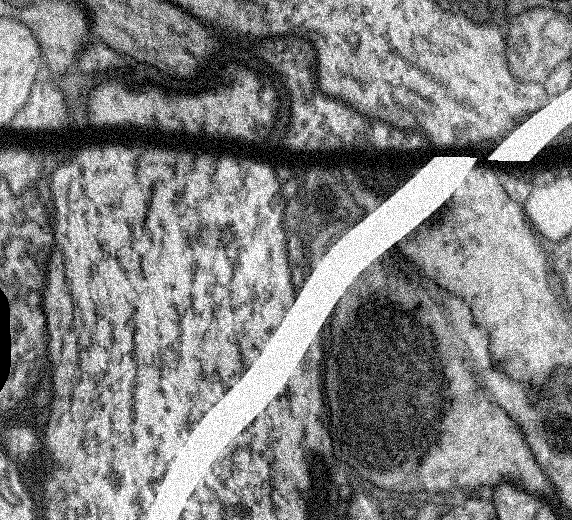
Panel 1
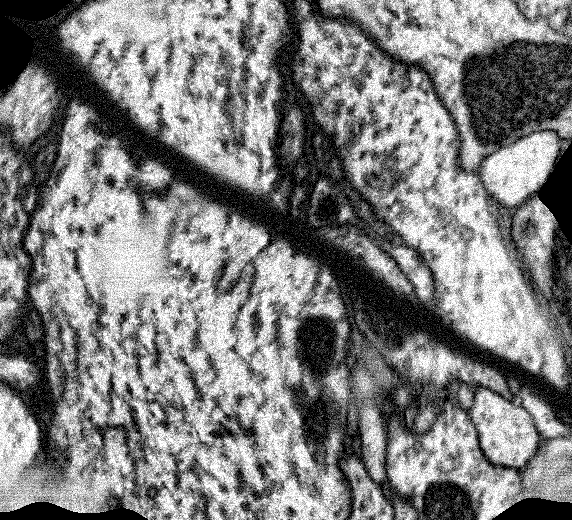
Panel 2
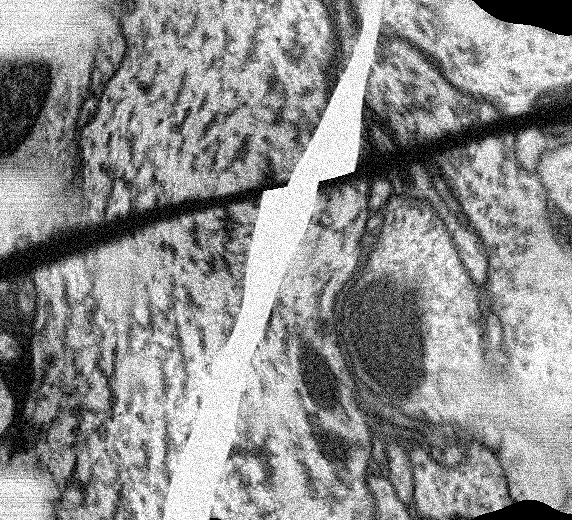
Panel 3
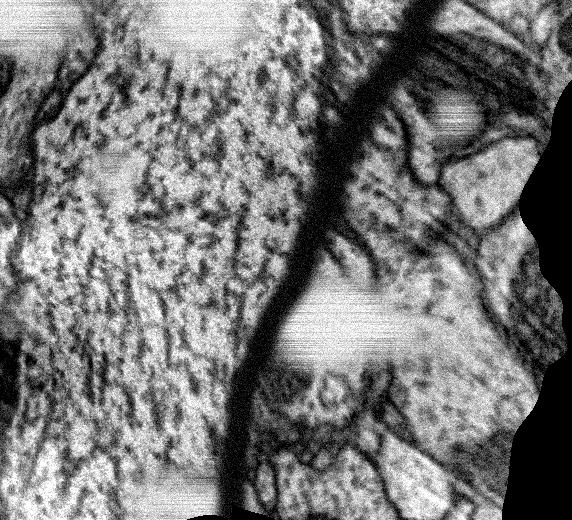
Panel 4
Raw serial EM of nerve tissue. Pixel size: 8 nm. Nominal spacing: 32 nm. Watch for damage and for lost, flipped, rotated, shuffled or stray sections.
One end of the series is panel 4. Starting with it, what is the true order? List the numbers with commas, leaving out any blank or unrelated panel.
4, 3, 2, 1

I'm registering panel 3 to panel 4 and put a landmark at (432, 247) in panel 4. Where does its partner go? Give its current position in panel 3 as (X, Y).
(532, 230)

